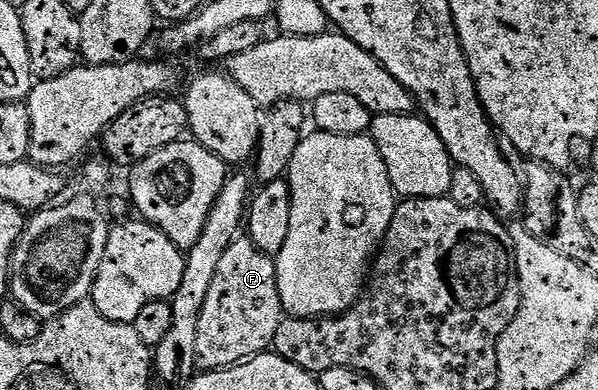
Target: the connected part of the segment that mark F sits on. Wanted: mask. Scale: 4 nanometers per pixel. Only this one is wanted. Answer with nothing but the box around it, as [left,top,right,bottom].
[195,238,283,372]

